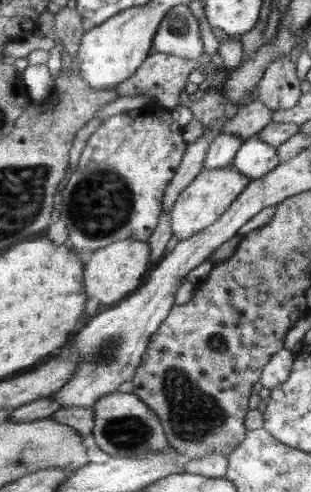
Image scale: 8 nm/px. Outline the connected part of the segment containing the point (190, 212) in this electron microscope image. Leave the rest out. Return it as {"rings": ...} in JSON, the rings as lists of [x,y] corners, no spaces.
{"rings":[[[234,168],[202,169],[193,183],[178,195],[174,207],[169,211],[170,225],[179,240],[188,239],[194,233],[212,225],[240,196],[250,183],[250,178],[236,172]]]}

